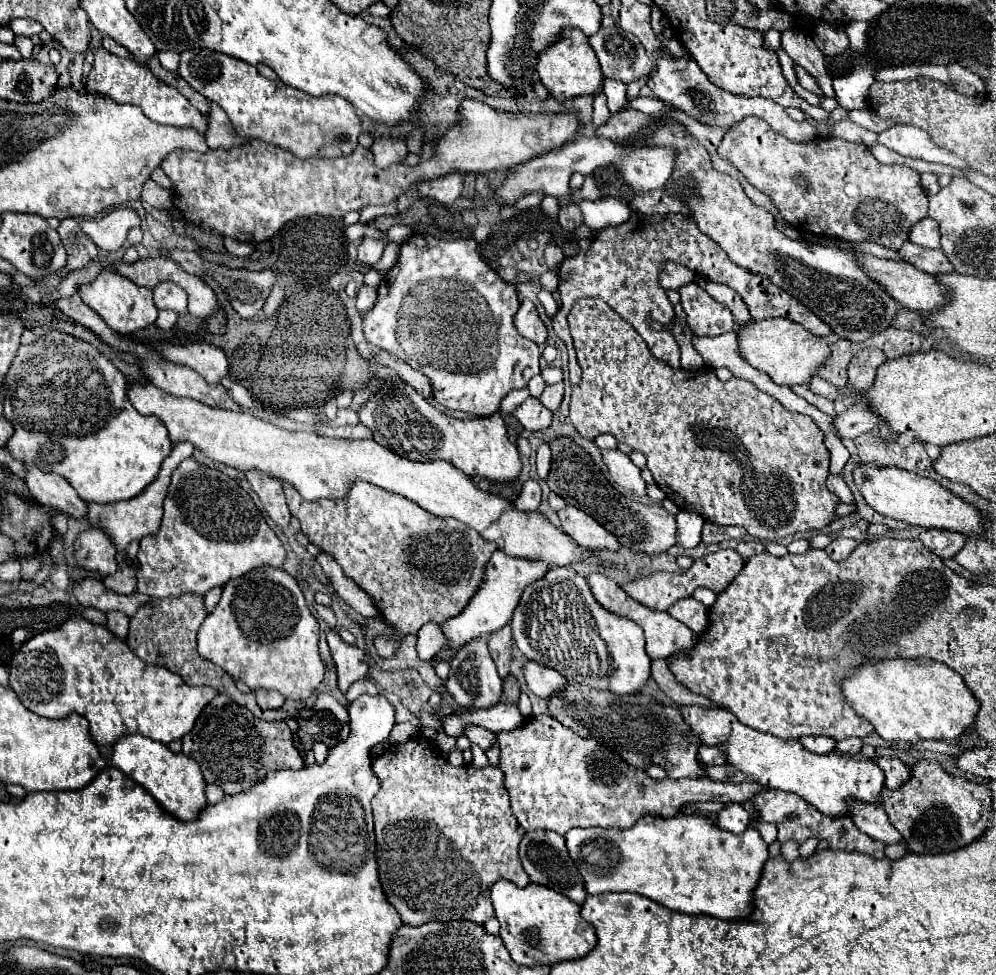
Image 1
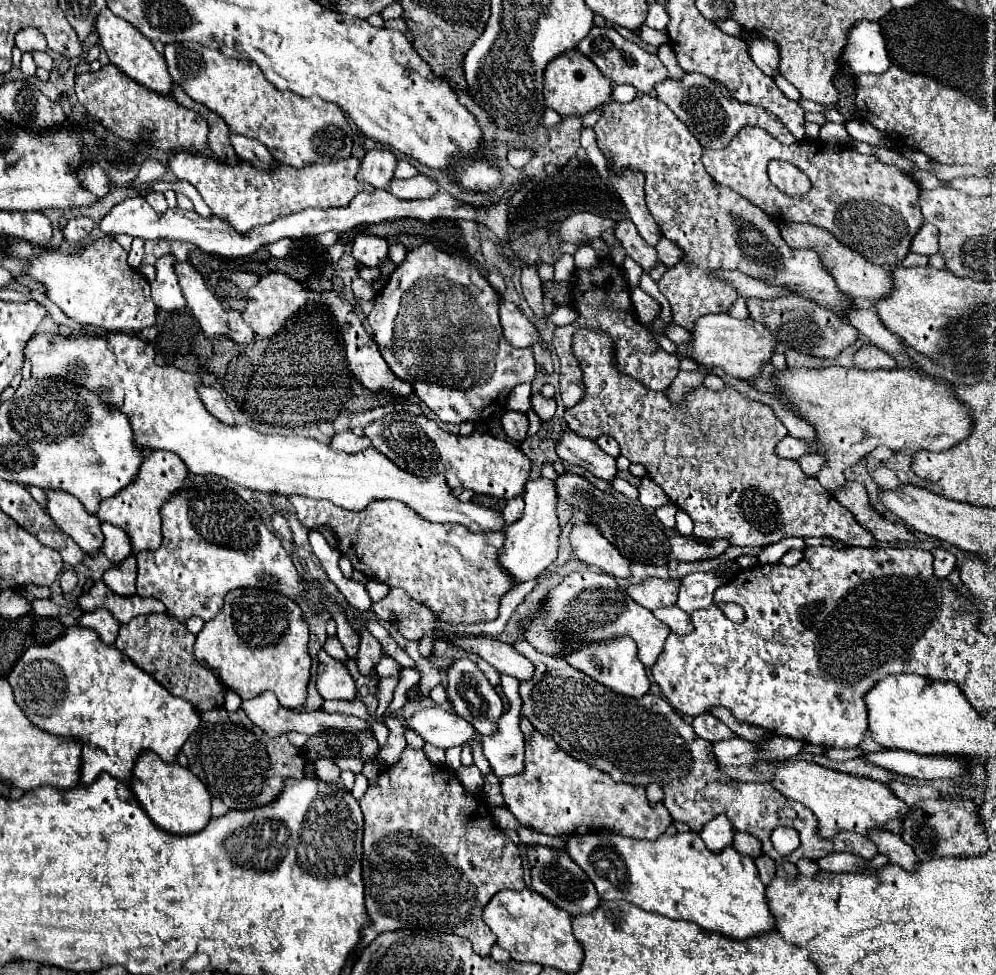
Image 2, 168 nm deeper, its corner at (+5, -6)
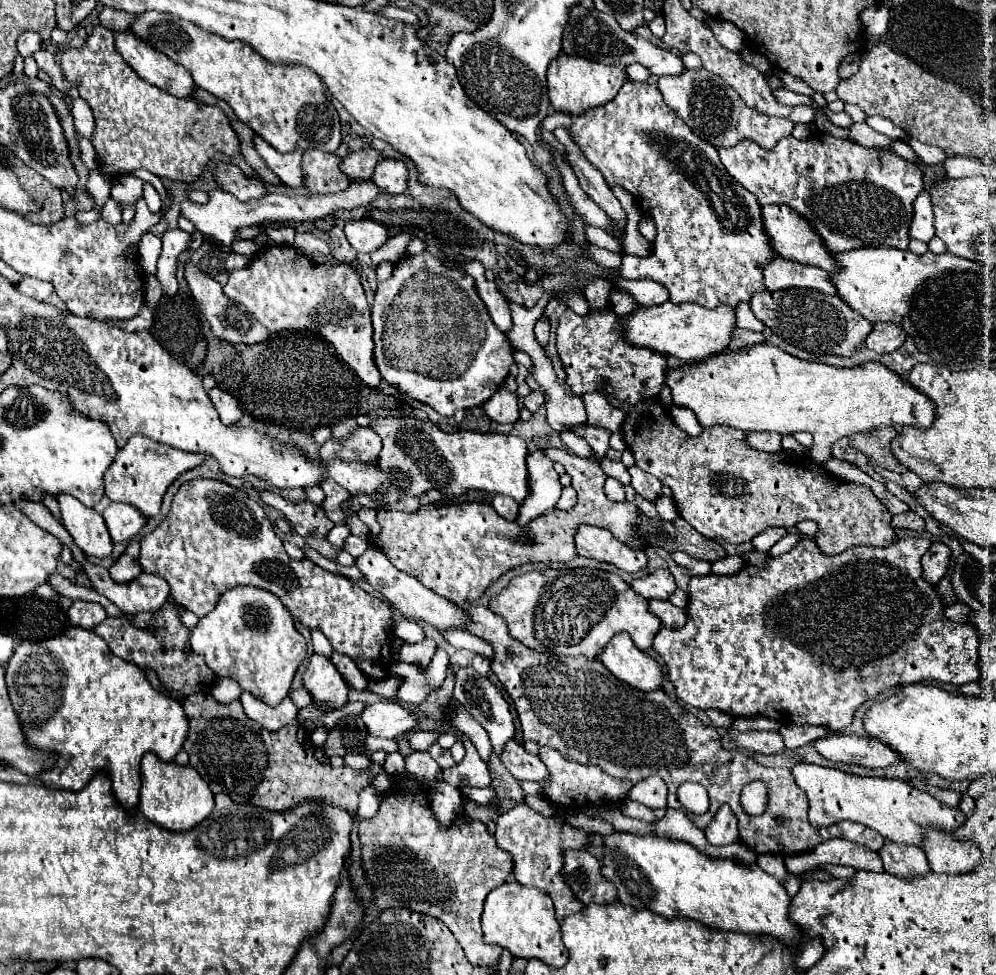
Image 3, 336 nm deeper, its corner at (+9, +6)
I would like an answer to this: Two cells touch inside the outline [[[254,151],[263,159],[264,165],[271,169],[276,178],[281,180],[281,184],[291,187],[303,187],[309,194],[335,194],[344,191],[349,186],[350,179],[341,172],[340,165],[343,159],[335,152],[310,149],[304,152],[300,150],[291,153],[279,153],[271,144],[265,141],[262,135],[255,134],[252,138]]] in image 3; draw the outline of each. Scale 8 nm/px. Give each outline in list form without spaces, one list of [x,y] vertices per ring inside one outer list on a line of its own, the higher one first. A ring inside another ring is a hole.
[[[255,134],[252,138],[254,151],[263,159],[264,165],[271,169],[281,184],[291,187],[299,187],[302,184],[302,151],[291,153],[279,153],[271,144],[265,141],[262,135]]]
[[[310,149],[302,152],[302,173],[303,180],[301,187],[309,194],[335,194],[344,191],[349,186],[350,179],[341,172],[340,165],[343,159],[335,152]]]

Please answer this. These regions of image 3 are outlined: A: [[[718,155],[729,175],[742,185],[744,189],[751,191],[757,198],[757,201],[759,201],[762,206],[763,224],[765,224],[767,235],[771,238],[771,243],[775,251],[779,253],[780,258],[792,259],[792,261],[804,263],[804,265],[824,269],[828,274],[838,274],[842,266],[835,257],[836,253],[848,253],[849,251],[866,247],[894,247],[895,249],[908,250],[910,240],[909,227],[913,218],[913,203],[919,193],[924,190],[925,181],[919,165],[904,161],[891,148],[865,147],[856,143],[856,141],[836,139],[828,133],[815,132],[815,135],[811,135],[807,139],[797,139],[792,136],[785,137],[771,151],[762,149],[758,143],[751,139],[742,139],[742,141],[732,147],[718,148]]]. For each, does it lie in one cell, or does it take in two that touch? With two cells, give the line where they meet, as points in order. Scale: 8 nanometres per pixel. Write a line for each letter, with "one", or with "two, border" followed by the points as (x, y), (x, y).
A: two, border (762, 206), (784, 203), (794, 208), (810, 223), (824, 244), (834, 254)

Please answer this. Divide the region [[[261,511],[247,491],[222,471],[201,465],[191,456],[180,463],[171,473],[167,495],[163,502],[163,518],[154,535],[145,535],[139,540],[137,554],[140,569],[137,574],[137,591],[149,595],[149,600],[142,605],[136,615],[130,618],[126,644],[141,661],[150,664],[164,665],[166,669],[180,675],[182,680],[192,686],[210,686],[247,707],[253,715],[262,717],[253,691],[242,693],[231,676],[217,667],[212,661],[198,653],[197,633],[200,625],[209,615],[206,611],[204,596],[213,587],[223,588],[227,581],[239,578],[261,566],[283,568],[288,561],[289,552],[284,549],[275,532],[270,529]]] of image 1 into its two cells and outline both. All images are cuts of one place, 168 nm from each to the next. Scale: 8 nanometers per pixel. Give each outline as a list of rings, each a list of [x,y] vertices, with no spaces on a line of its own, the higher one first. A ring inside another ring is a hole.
[[[191,456],[171,473],[167,495],[163,502],[163,518],[154,535],[139,540],[137,554],[140,569],[137,591],[149,598],[168,598],[183,594],[205,595],[213,587],[223,588],[227,581],[239,578],[261,566],[283,568],[289,552],[284,549],[275,532],[270,529],[261,511],[247,491],[222,471],[201,465]]]
[[[183,594],[168,598],[149,598],[142,605],[136,615],[130,618],[129,631],[125,638],[126,644],[141,661],[150,664],[164,665],[166,669],[180,675],[182,680],[192,686],[210,686],[237,701],[239,705],[247,707],[253,715],[262,717],[253,691],[242,693],[235,685],[231,676],[217,667],[212,661],[198,653],[197,633],[200,625],[209,615],[204,603],[205,595]]]

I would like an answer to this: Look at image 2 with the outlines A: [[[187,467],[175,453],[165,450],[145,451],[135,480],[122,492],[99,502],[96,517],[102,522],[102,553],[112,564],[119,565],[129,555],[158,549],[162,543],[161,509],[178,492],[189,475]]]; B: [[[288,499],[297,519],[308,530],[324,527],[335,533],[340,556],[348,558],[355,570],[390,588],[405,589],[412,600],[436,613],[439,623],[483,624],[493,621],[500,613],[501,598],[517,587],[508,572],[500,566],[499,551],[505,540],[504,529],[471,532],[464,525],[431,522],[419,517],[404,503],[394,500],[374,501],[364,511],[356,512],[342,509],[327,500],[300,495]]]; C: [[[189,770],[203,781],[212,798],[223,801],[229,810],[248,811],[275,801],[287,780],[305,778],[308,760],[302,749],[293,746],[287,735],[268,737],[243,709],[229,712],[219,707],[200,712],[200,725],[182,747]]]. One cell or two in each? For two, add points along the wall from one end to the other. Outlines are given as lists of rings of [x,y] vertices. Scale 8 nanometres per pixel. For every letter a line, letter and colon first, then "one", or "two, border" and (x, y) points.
A: two, border (102, 522), (107, 521), (116, 524), (126, 533), (130, 539), (132, 553)
B: one
C: one

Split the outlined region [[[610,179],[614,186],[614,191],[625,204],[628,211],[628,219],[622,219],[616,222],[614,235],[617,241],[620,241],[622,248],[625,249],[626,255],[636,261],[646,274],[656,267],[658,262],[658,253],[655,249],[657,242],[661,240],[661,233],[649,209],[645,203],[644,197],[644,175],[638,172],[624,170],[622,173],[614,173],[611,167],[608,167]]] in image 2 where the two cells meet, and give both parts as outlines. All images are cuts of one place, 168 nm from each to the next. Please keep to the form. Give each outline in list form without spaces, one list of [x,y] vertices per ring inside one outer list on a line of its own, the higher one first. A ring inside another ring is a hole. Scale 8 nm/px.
[[[608,167],[608,172],[615,193],[625,204],[628,218],[631,218],[647,245],[656,247],[657,242],[661,240],[661,233],[645,203],[644,175],[630,170],[614,173],[611,167]]]
[[[631,218],[616,222],[614,235],[615,239],[620,241],[622,248],[625,249],[626,255],[636,261],[646,274],[649,274],[656,267],[658,253],[655,247],[647,245]]]

